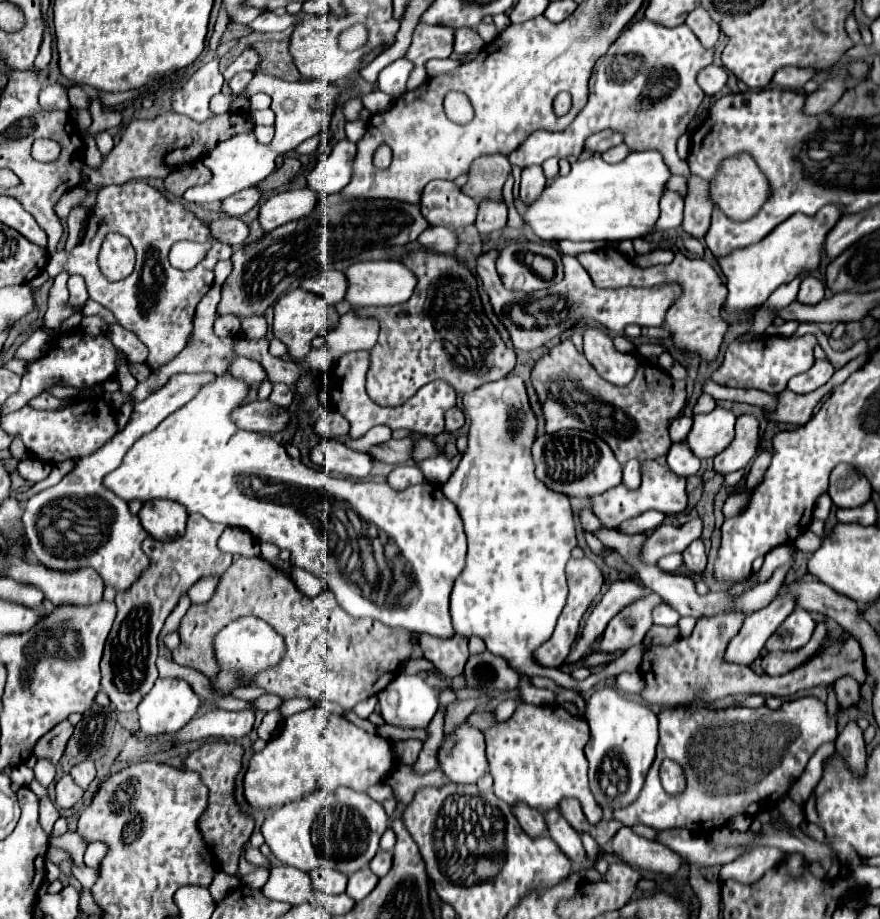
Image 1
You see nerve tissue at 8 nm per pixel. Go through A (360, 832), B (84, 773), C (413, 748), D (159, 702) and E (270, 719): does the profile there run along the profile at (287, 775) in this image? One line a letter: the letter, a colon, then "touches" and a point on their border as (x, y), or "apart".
A: touches (318, 789)
B: apart
C: touches (392, 751)
D: apart
E: touches (277, 732)

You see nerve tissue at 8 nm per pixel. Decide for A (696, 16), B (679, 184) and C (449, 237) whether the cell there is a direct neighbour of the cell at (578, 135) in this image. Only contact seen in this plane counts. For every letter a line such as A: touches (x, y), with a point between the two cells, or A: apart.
A: touches (696, 37)
B: touches (681, 175)
C: apart

